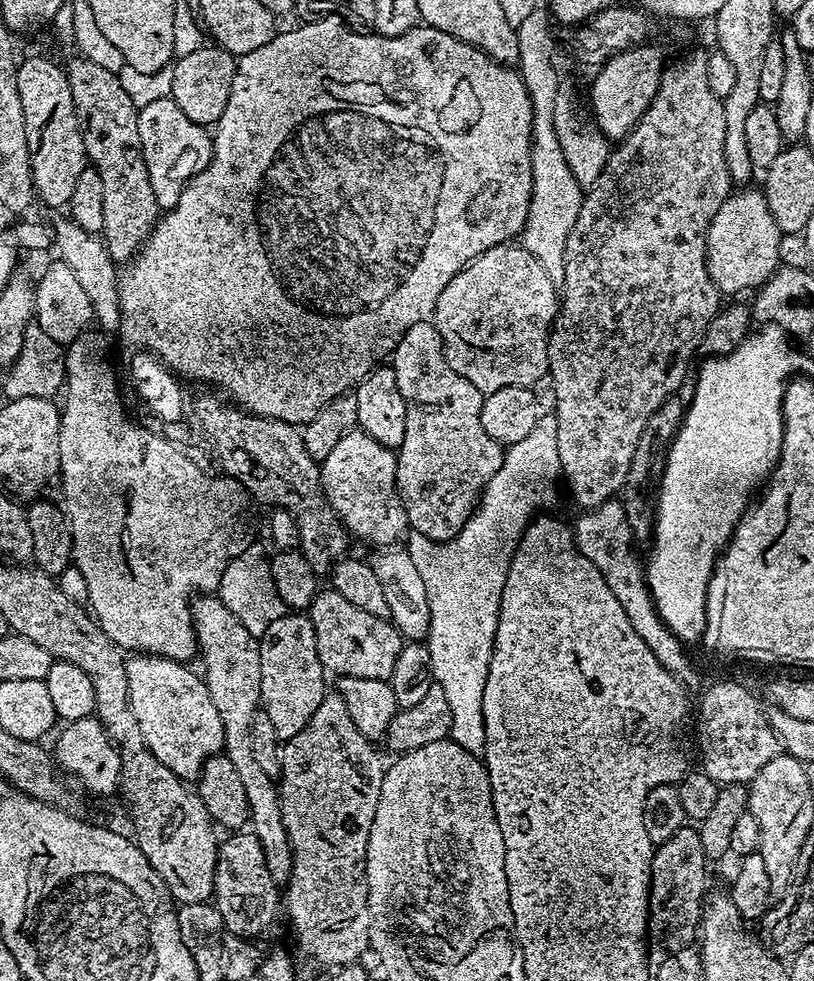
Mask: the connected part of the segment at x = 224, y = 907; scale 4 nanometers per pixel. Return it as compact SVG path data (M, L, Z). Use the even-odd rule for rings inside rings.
M240 830L218 848L218 875L214 903L224 918L224 925L229 933L236 936L260 936L276 920L276 911L282 908L282 892L276 880L270 874L270 866L266 866L266 854L262 854L262 846L251 831Z

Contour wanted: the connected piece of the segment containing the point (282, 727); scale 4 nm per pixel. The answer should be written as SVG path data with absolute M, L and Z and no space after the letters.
M292 610L274 618L270 626L258 638L260 641L260 661L262 662L262 690L260 703L262 710L270 718L270 727L281 741L294 738L310 718L314 710L324 701L326 673L318 658L318 638L314 634L311 615Z

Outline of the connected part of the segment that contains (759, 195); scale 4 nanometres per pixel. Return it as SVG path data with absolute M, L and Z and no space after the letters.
M750 188L746 192L733 191L718 206L718 214L708 223L706 234L706 266L708 278L721 294L759 289L781 267L778 242L782 233L775 224L763 191Z

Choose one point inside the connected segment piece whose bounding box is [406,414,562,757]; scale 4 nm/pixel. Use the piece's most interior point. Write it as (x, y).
(464, 577)

